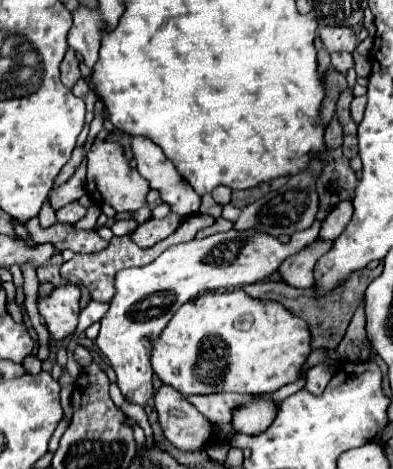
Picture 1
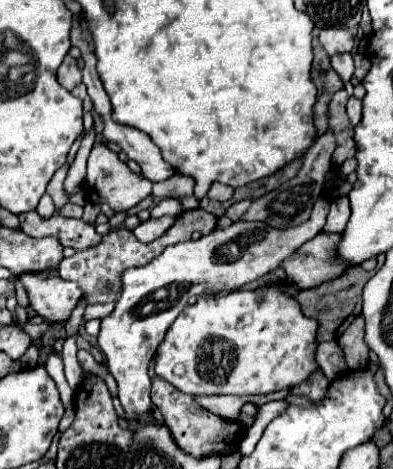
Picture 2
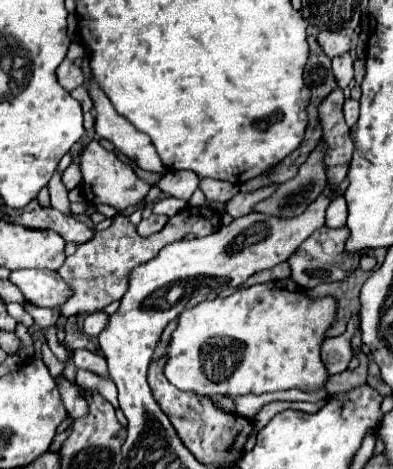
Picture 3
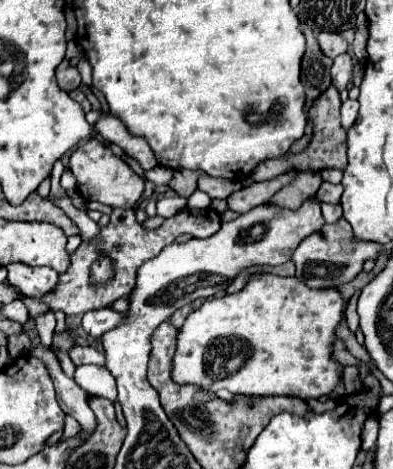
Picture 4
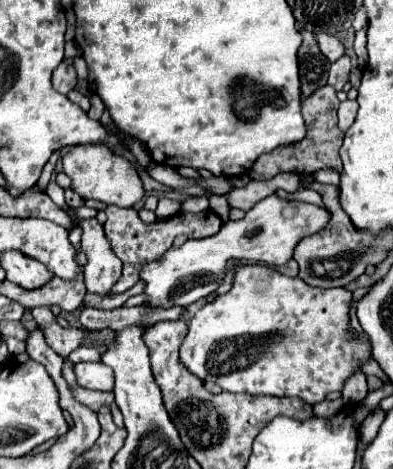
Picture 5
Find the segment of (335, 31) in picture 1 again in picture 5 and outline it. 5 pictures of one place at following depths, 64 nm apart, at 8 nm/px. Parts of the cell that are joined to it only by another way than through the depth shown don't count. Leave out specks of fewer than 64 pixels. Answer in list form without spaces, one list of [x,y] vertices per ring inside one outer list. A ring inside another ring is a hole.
[[[318,34],[316,38],[318,38],[318,46],[320,46],[322,54],[330,62],[336,62],[344,54],[344,46],[342,46],[342,42],[336,36],[332,36],[332,34]]]

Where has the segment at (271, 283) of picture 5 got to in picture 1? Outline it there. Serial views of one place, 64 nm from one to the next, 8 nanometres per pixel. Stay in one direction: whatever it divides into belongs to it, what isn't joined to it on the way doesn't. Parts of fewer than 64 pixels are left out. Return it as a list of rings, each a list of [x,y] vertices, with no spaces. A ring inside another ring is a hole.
[[[236,288],[232,292],[218,292],[218,294],[202,294],[200,298],[196,298],[194,302],[186,302],[168,322],[168,326],[160,332],[158,338],[152,340],[152,352],[150,352],[150,362],[154,368],[154,374],[168,386],[172,386],[174,390],[178,390],[180,394],[188,396],[188,394],[214,394],[214,392],[236,392],[236,394],[268,394],[268,392],[276,392],[278,388],[282,388],[284,384],[290,384],[294,380],[298,380],[298,372],[302,368],[302,364],[306,362],[310,354],[310,336],[308,336],[308,326],[304,324],[304,320],[300,320],[298,316],[294,316],[292,312],[284,310],[282,304],[270,302],[270,300],[256,300],[252,296],[246,296],[246,292],[242,288]]]

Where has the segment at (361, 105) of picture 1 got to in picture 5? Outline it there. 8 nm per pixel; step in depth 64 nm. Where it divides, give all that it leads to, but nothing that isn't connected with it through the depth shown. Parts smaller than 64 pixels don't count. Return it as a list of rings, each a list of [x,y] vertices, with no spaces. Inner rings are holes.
[[[344,100],[338,108],[338,126],[342,132],[346,132],[354,120],[356,120],[356,112],[358,112],[358,102],[356,100]]]

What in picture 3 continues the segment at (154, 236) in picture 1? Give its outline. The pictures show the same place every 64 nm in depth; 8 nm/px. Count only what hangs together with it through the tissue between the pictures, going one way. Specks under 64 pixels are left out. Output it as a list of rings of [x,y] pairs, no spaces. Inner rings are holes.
[[[150,216],[150,218],[146,218],[146,220],[142,220],[138,226],[136,226],[136,230],[138,230],[138,234],[140,236],[152,236],[152,234],[156,234],[156,232],[160,232],[160,228],[164,228],[164,224],[168,222],[168,216]]]

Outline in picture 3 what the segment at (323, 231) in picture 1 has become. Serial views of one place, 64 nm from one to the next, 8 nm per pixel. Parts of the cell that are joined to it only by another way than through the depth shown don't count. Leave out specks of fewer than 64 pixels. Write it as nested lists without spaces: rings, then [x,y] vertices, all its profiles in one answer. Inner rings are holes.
[[[342,196],[334,198],[332,204],[326,210],[326,226],[330,228],[340,228],[346,224],[346,216],[348,216],[348,206],[346,200]]]

